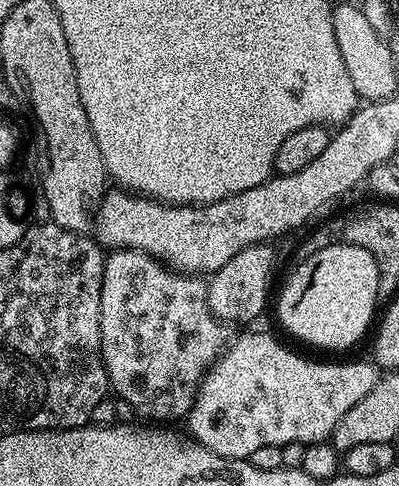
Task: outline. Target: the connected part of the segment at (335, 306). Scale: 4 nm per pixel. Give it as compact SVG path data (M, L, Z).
M337 240L296 264L277 300L277 318L282 328L299 341L325 350L345 350L355 345L368 332L369 325L371 330L378 313L379 268L375 256L356 241Z

